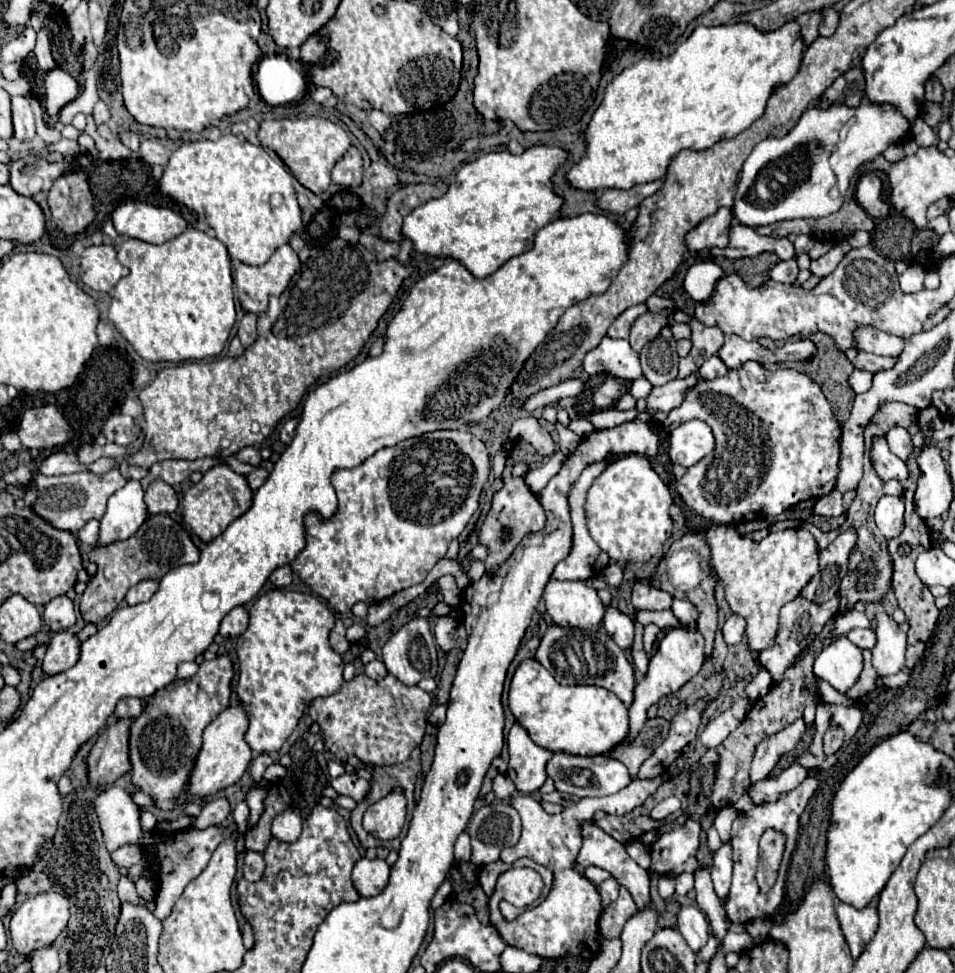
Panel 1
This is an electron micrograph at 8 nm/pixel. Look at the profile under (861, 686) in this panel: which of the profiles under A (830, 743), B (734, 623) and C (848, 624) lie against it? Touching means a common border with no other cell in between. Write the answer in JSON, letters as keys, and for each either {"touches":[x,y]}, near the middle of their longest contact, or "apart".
{"A":"apart","B":"apart","C":"apart"}

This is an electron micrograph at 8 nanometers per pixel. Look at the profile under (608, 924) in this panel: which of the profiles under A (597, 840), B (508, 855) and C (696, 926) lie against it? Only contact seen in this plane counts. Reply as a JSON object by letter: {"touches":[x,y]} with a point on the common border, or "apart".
{"A":{"touches":[631,896]},"B":{"touches":[598,922]},"C":"apart"}

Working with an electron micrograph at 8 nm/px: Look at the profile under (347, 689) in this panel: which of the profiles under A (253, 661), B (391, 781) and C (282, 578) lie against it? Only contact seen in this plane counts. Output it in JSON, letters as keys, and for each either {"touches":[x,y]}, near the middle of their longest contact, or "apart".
{"A":{"touches":[324,696]},"B":{"touches":[396,763]},"C":"apart"}

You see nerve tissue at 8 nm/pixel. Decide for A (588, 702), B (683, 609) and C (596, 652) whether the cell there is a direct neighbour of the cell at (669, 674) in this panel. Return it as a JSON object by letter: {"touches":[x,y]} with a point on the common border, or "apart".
{"A":{"touches":[628,723]},"B":{"touches":[689,628]},"C":{"touches":[633,695]}}

